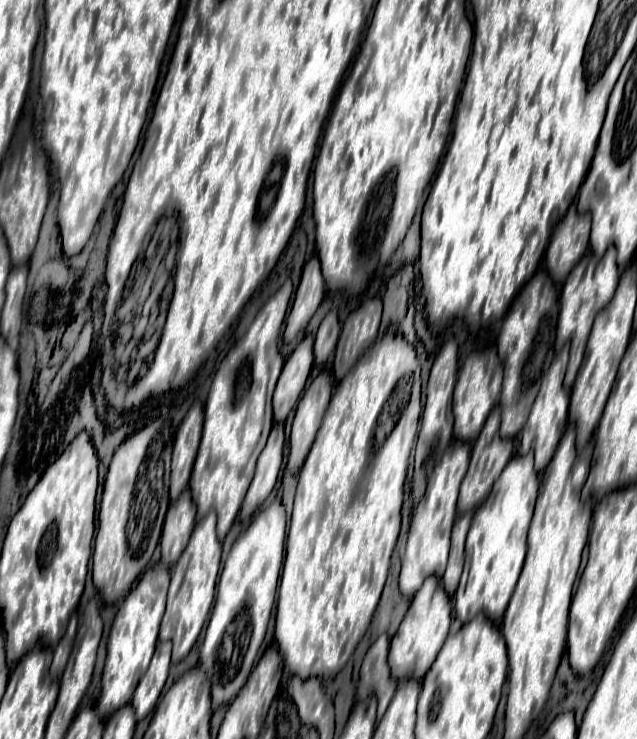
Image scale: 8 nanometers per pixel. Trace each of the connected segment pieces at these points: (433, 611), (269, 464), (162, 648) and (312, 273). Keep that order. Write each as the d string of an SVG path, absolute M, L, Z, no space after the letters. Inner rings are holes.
M427 576L427 580L423 582L423 588L419 588L419 592L413 596L411 606L403 622L399 624L397 634L391 638L389 666L391 666L393 678L403 680L411 676L421 680L425 672L431 668L437 652L441 650L449 632L449 624L451 624L451 598L447 596L443 584L435 580L435 576Z
M273 424L271 434L267 438L267 444L257 460L253 482L247 490L247 496L245 496L241 512L239 512L239 516L243 520L251 520L251 516L257 512L257 508L271 494L275 480L277 480L277 474L279 474L281 460L283 460L283 442L285 442L283 424Z
M169 640L159 642L155 648L155 656L151 658L147 672L141 676L135 696L131 700L137 720L145 718L155 708L169 674L169 658L171 658L171 642Z
M313 254L307 260L307 264L303 266L301 282L299 282L299 288L295 292L295 300L293 300L289 318L287 318L285 334L283 334L285 342L289 342L299 332L303 332L303 328L307 326L311 316L315 314L319 302L323 300L323 294L325 294L325 282L323 282L323 276L321 276L319 260Z

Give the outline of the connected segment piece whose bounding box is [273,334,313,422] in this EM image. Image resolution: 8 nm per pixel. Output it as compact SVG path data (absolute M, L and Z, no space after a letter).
M305 334L305 338L297 344L297 348L287 358L283 372L279 376L273 394L275 422L283 422L289 410L299 400L311 368L313 368L313 334Z

